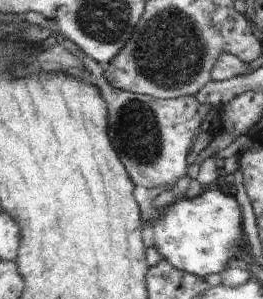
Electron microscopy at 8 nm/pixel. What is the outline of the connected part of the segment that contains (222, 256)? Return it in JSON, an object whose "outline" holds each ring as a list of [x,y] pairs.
{"outline":[[[206,190],[197,197],[176,200],[161,216],[146,224],[146,230],[153,232],[155,247],[175,269],[201,276],[221,273],[228,265],[238,264],[237,252],[241,243],[247,240],[243,231],[241,209],[233,196],[223,194],[220,190]]]}

